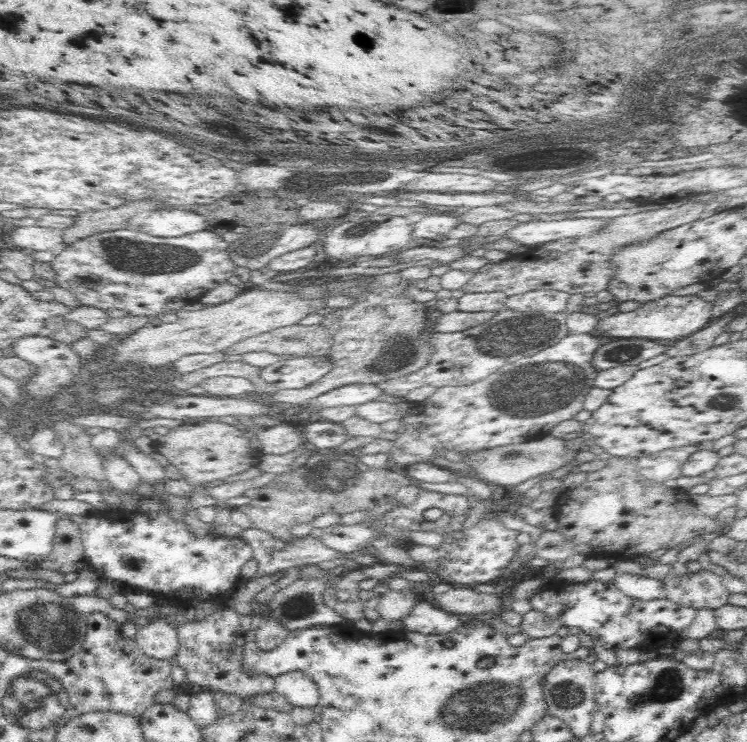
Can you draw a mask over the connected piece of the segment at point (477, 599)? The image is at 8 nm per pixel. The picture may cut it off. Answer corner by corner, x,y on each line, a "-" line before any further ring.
454,586
444,593
435,595
434,605
452,614
500,614
503,600
495,593
480,593
470,586
457,588

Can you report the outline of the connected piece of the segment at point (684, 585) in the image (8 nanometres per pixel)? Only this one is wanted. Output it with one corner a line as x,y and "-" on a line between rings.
700,569
686,578
678,578
669,572
662,581
666,599
678,605
698,610
714,611
728,604
728,589
722,585
724,578
712,571

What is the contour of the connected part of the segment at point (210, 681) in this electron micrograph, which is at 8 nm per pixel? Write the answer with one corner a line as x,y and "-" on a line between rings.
234,609
218,610
201,621
178,624
178,652
175,665
186,671
187,680
193,685
208,687
212,692
234,694
243,700
255,694
275,691
275,679
264,675
248,675
241,667
245,631
240,625
239,614

